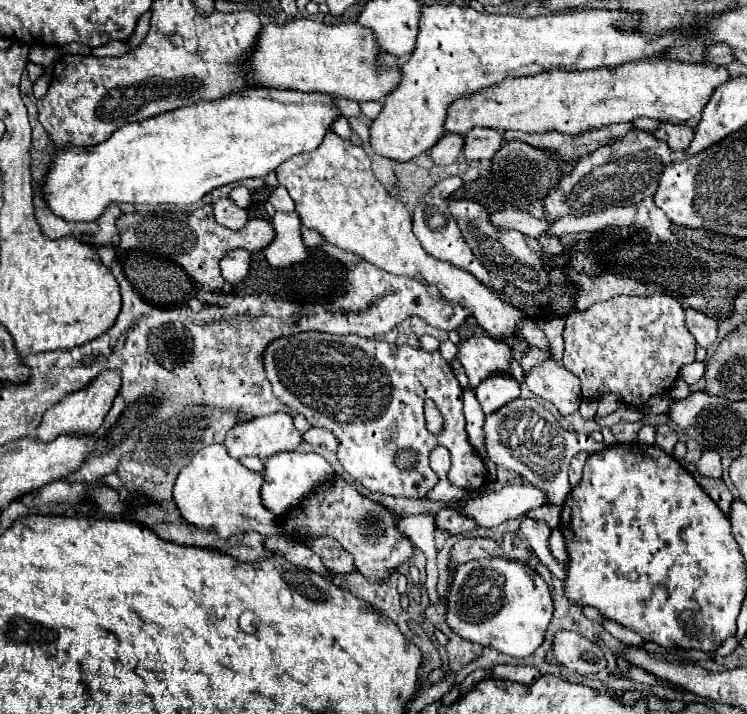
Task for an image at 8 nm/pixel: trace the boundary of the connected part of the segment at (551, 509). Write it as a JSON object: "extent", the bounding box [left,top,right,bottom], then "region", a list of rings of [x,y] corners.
{"extent":[527,503,561,529],"region":[[[547,503],[547,505],[541,505],[541,507],[533,509],[533,511],[529,511],[527,515],[533,517],[533,519],[537,519],[537,521],[547,523],[551,529],[557,529],[559,521],[561,521],[561,507]]]}

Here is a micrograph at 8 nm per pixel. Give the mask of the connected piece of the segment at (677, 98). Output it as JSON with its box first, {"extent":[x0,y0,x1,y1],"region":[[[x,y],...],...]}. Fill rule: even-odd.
{"extent":[445,59,731,135],"region":[[[653,59],[625,63],[613,69],[549,71],[521,79],[505,79],[499,87],[485,89],[469,99],[461,99],[461,103],[453,103],[453,107],[449,107],[445,131],[467,135],[473,127],[491,127],[527,133],[543,133],[551,129],[561,133],[581,133],[589,127],[633,121],[635,117],[649,117],[695,129],[713,91],[727,83],[729,77],[731,75],[725,67],[713,69],[701,63]]]}

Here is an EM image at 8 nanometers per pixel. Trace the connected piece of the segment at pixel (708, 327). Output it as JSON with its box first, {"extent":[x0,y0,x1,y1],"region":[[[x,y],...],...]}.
{"extent":[685,309,717,347],"region":[[[685,309],[685,313],[687,313],[687,327],[689,327],[691,335],[697,339],[697,345],[709,347],[717,339],[715,319],[711,319],[705,313],[695,311],[695,309]]]}

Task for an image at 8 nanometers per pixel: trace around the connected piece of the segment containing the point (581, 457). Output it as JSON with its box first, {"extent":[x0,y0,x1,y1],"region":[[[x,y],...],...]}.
{"extent":[569,453,591,489],"region":[[[577,453],[573,459],[571,459],[571,467],[569,467],[569,483],[571,483],[571,489],[577,487],[577,481],[581,481],[581,473],[583,473],[583,465],[585,461],[589,459],[591,453]]]}

